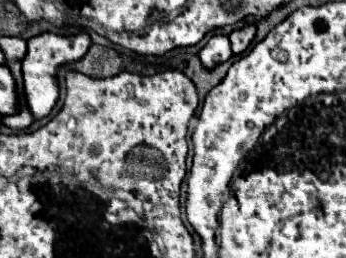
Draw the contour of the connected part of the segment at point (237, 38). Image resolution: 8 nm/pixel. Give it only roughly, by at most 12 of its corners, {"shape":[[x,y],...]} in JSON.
{"shape":[[255,24],[229,34],[233,54],[245,52],[255,36]]}

